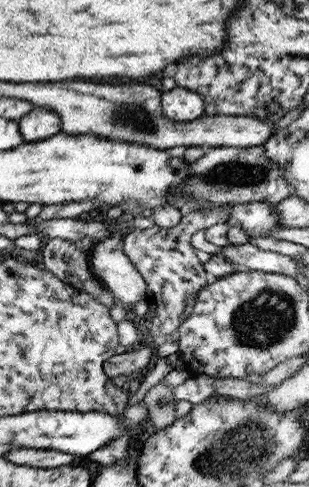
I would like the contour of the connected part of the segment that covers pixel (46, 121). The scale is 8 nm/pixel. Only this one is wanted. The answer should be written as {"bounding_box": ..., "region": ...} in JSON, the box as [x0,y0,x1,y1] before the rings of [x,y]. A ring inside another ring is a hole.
{"bounding_box":[17,108,61,142],"region":[[[32,108],[26,116],[17,121],[23,142],[44,140],[61,132],[60,118],[48,108]]]}

